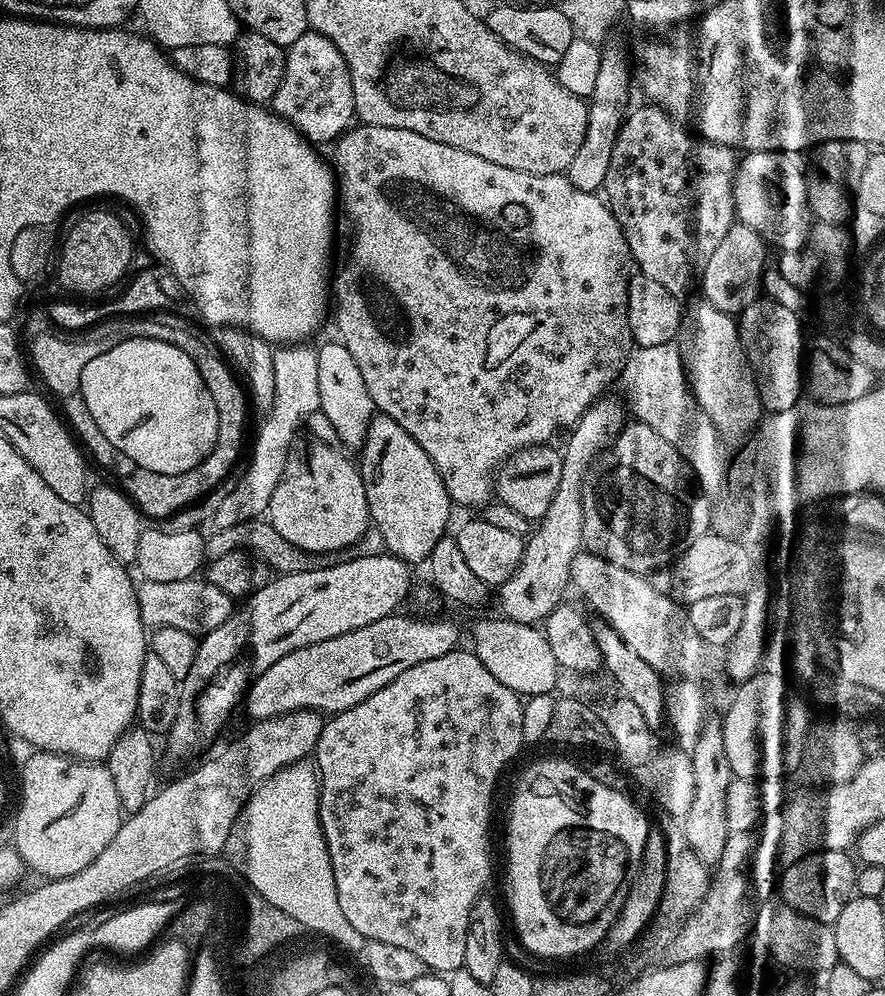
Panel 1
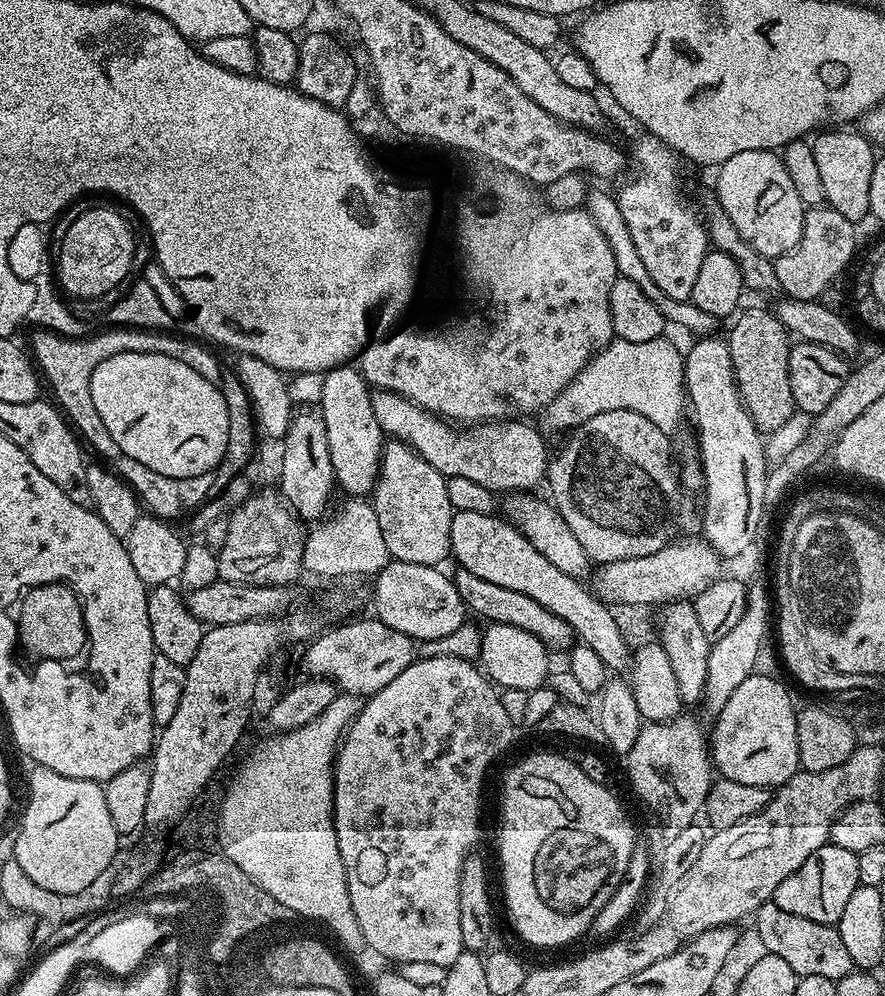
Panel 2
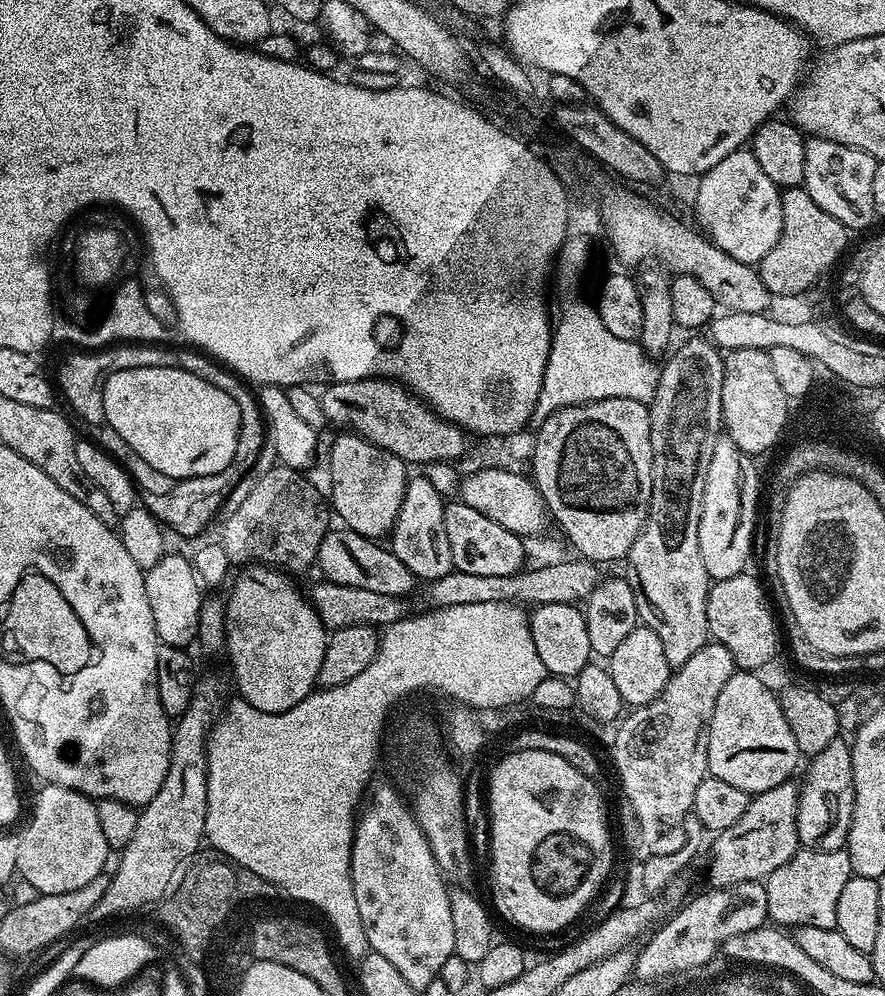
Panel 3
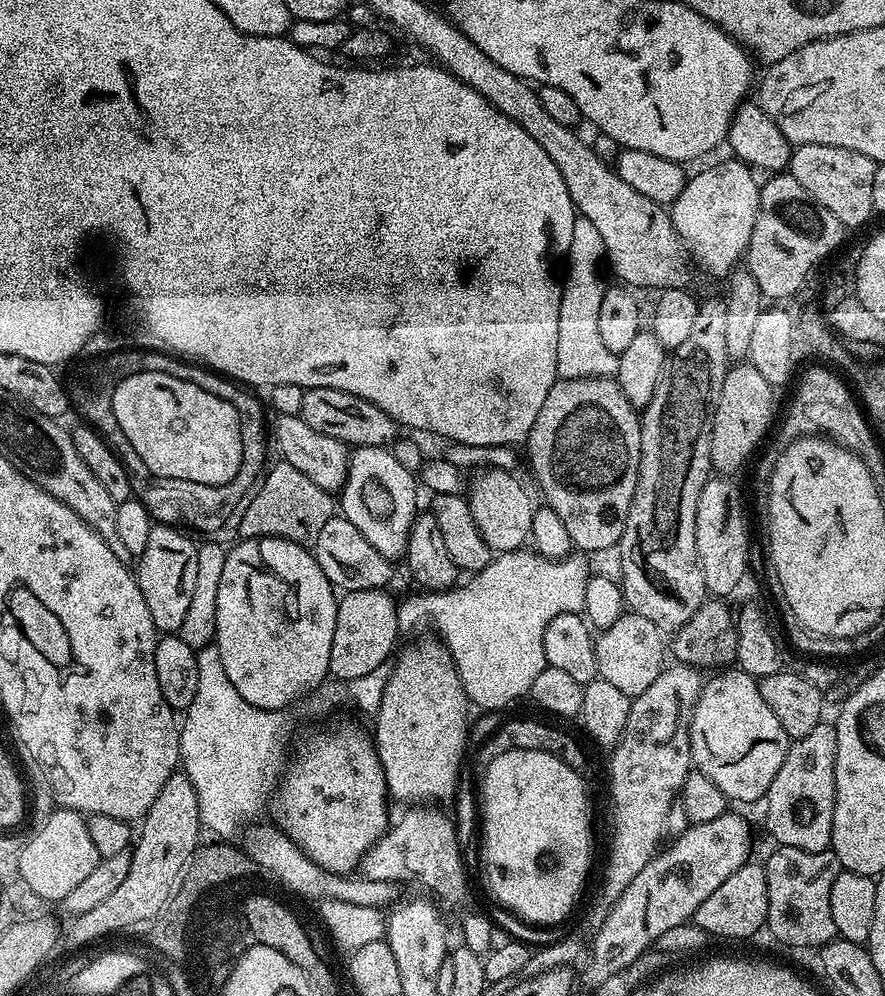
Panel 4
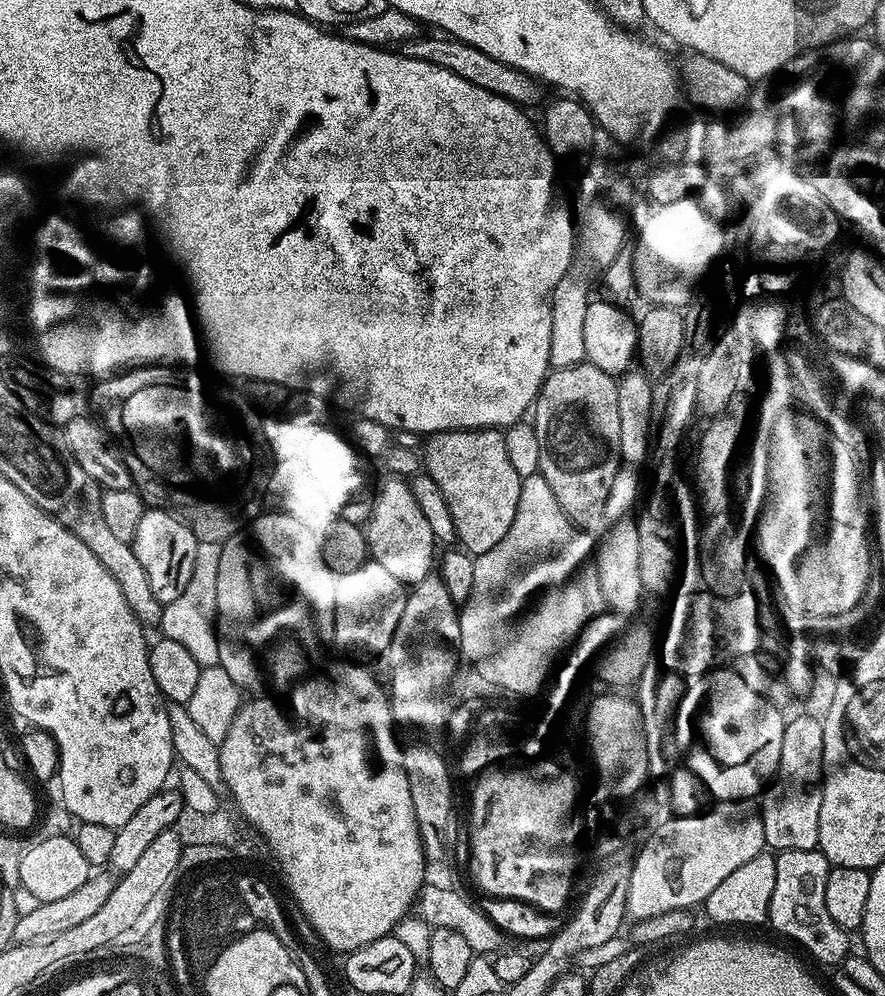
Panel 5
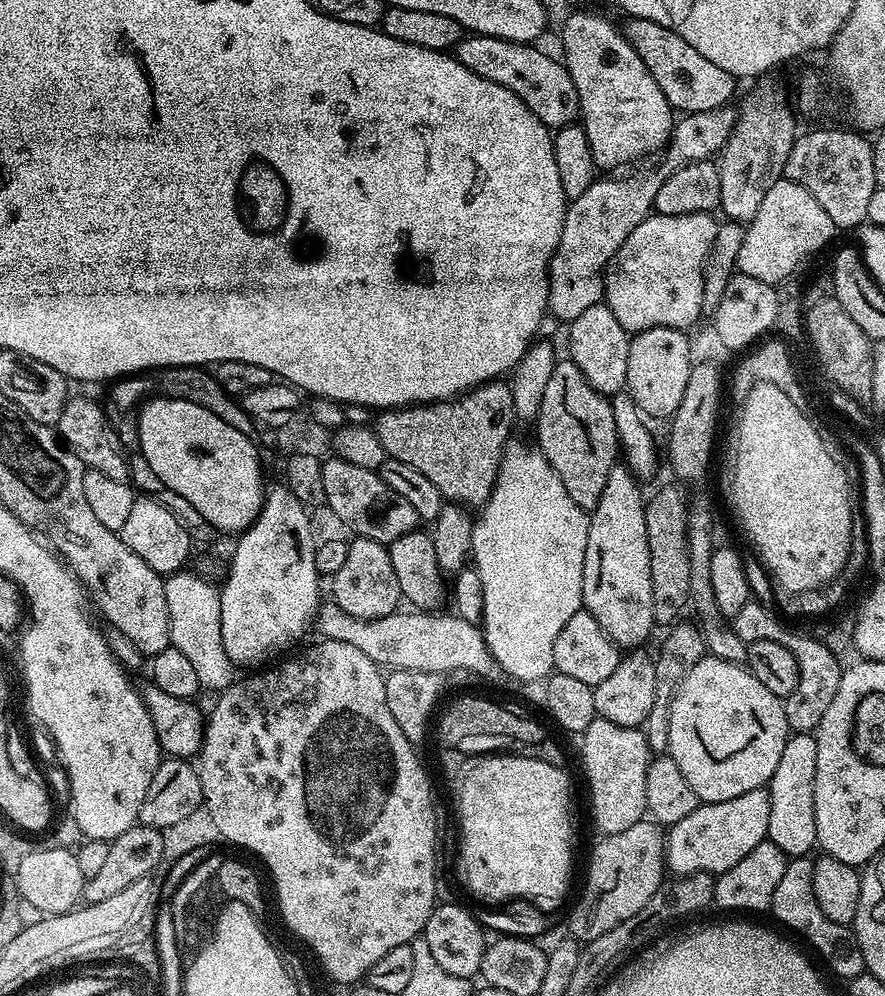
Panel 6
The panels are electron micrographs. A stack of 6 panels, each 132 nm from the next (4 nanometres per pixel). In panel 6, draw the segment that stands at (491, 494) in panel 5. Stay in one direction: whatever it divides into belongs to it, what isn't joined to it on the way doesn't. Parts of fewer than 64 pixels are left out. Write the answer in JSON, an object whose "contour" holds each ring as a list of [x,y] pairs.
{"contour":[[[500,378],[480,384],[454,400],[390,408],[377,416],[374,427],[385,457],[414,466],[438,486],[445,501],[469,510],[479,509],[490,498],[504,450],[510,443],[508,435],[512,424],[517,423],[511,386]]]}

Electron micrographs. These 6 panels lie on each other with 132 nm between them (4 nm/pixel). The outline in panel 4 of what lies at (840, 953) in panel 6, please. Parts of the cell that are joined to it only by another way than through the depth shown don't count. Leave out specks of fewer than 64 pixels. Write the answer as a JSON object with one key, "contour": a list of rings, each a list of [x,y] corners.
{"contour":[[[773,847],[768,860],[763,861],[766,874],[766,894],[768,895],[767,931],[772,931],[776,940],[789,944],[792,948],[813,948],[819,950],[831,940],[837,939],[834,917],[830,914],[830,890],[834,886],[834,878],[842,870],[838,858],[831,852],[811,852],[797,848]]]}

